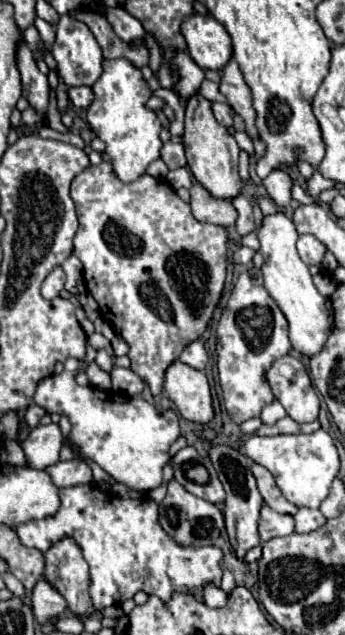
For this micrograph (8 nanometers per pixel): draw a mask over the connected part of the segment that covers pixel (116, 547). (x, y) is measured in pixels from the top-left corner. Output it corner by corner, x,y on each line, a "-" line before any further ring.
96,483
60,489
60,499
62,499
62,507
54,517
22,523
20,527
16,527
16,533
26,547
36,547
42,553
48,551
48,545
54,545
64,537
74,539
76,545
82,549
86,563
90,565
90,595
96,611
102,611
110,605
122,605
126,599
132,599
138,591
156,595
164,603
168,603
180,587
188,589
188,593
194,595
196,601
204,601
204,587
208,583
220,587
222,559
224,559
222,549
214,545
206,545
204,549
188,549
188,545
176,545
176,541
172,541
172,537
168,537
168,533
164,533
164,529
158,523
156,501
148,497
142,499
112,497
110,493
104,493
100,487
96,487

